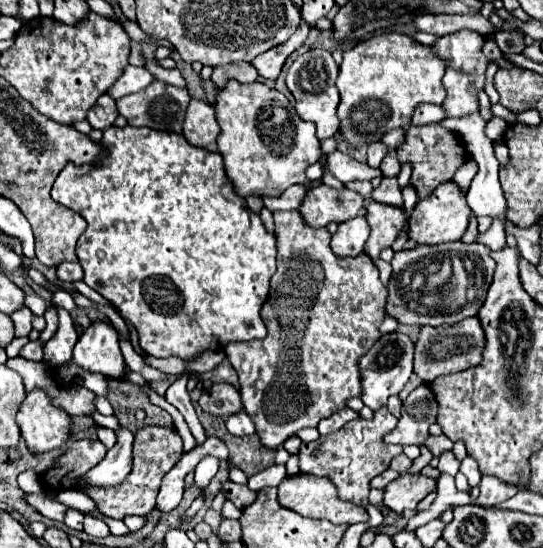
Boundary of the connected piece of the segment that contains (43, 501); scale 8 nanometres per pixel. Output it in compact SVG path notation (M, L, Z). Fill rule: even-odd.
M21 492L21 498L23 498L27 504L31 504L33 508L37 508L41 514L45 514L47 518L57 520L57 522L63 520L63 514L65 514L65 510L67 510L67 506L63 506L61 502L49 500L49 498L43 496L43 494L27 494L27 492Z

